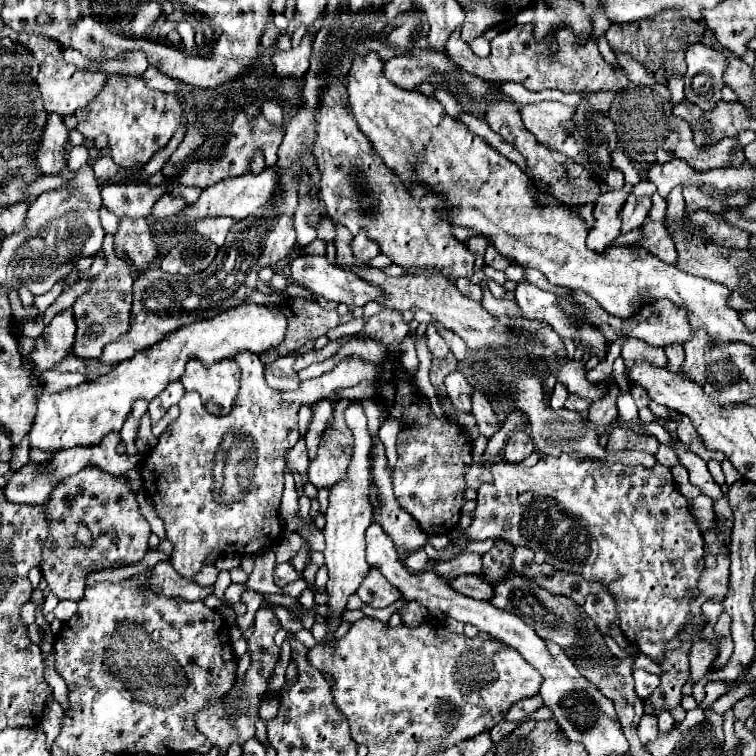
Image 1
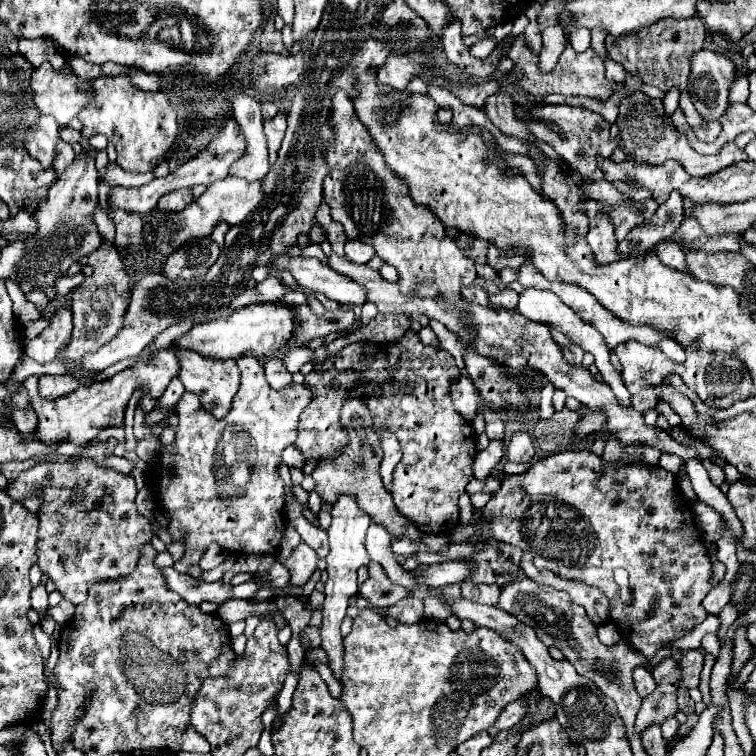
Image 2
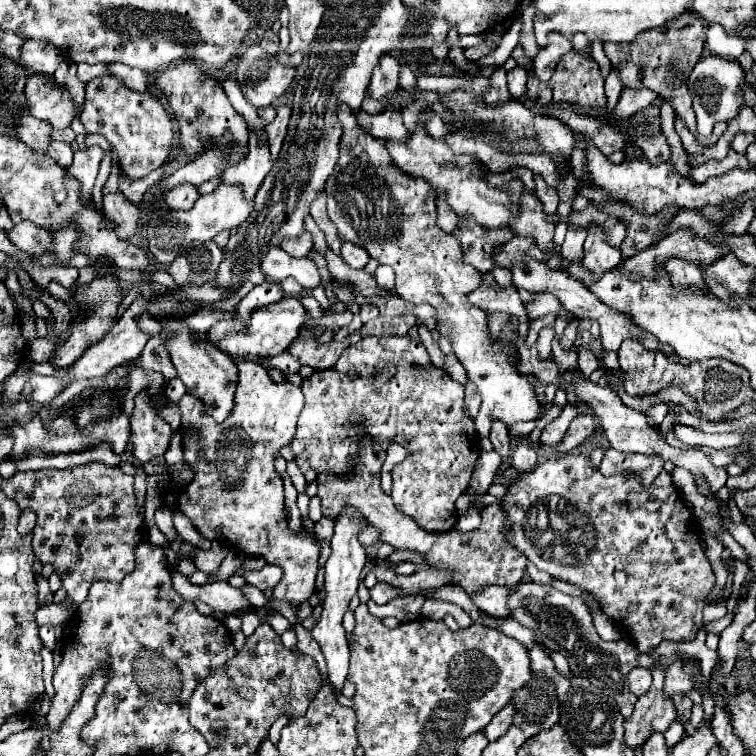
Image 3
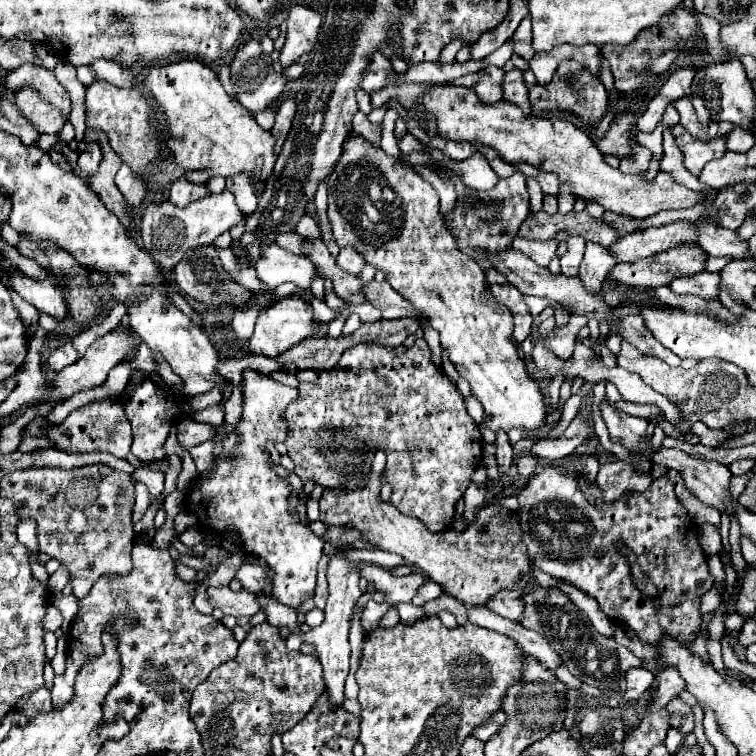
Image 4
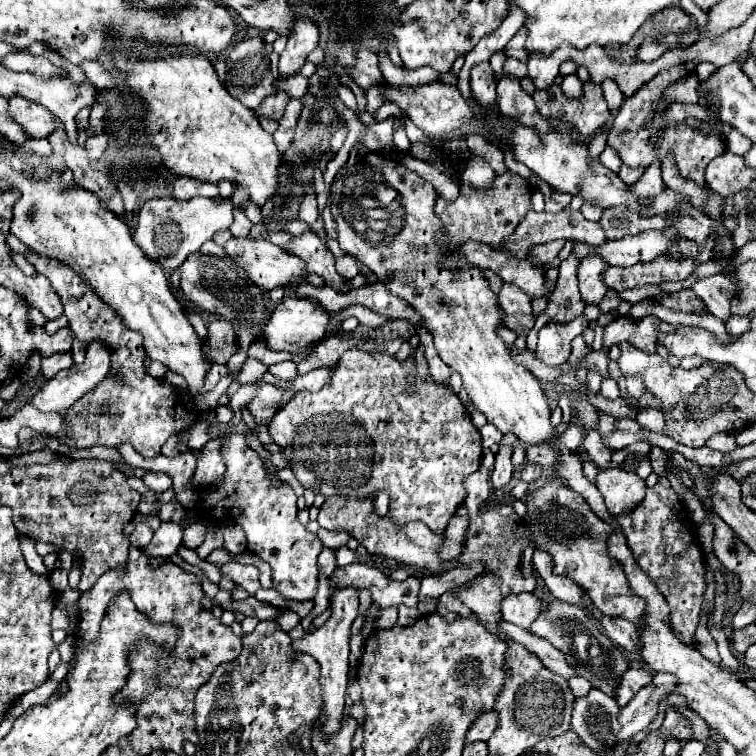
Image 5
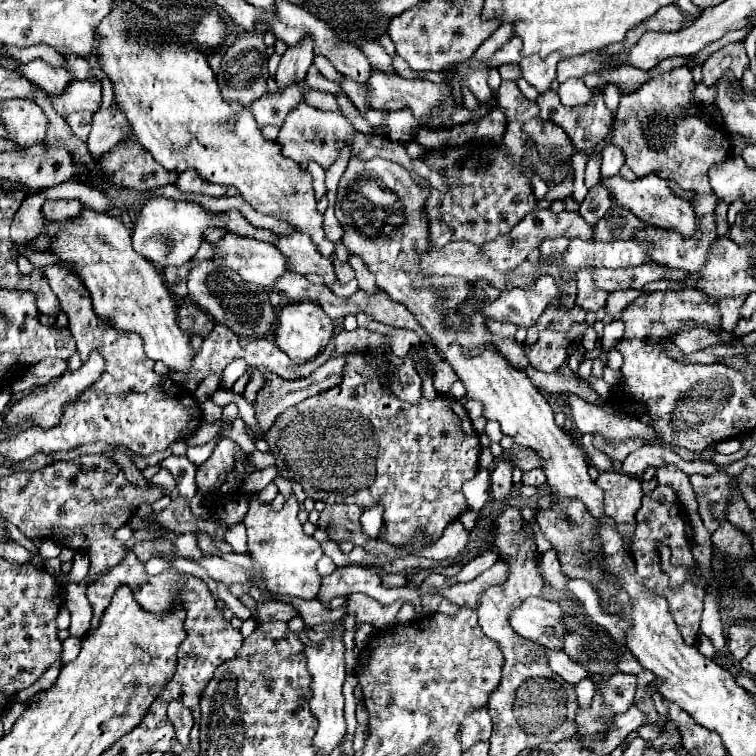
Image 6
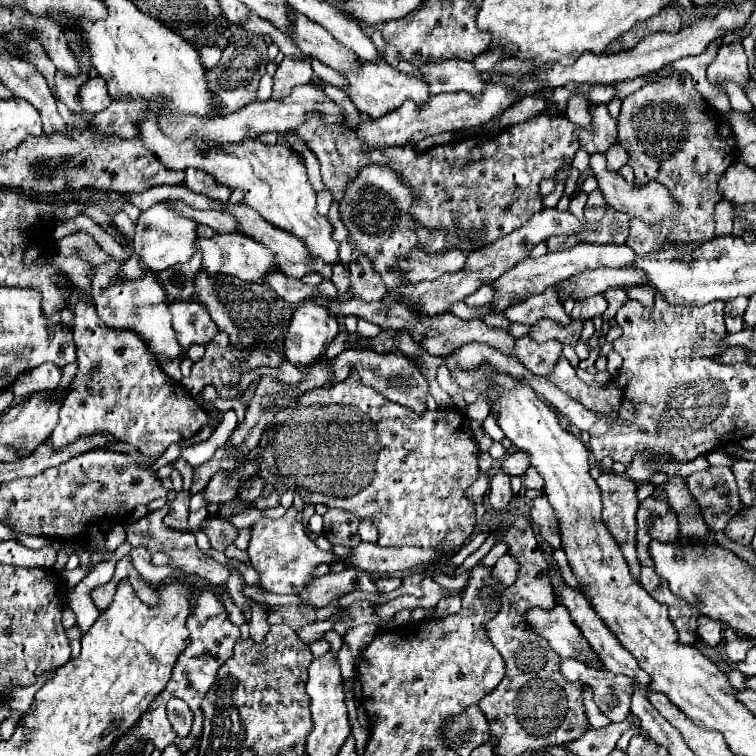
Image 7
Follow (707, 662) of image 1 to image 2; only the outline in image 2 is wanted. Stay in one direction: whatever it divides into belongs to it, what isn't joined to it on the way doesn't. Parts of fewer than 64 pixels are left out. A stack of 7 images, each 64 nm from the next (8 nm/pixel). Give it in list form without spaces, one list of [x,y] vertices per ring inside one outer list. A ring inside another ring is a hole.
[[[688,650],[680,660],[678,660],[678,666],[680,666],[680,682],[678,686],[680,688],[698,688],[698,682],[700,682],[700,670],[702,670],[702,660],[704,660],[704,654],[702,650]]]

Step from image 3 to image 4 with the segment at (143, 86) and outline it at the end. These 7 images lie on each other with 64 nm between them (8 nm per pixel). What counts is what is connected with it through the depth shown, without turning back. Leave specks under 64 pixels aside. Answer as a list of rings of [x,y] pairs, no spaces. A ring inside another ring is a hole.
[[[96,60],[90,68],[94,72],[94,80],[106,80],[108,84],[114,84],[120,88],[132,88],[134,76],[112,60]]]

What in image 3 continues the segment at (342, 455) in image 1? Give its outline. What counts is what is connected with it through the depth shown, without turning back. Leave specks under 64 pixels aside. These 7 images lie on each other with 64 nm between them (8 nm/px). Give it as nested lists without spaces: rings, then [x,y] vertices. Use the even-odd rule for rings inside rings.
[[[370,436],[362,438],[362,450],[356,458],[354,472],[346,476],[318,476],[318,498],[322,500],[322,514],[336,520],[346,506],[356,508],[356,512],[380,532],[380,540],[390,544],[394,550],[410,550],[424,556],[424,560],[436,570],[452,570],[454,578],[450,584],[460,586],[466,594],[476,594],[484,586],[518,586],[526,576],[526,556],[508,540],[504,528],[508,526],[506,514],[500,504],[490,504],[482,508],[482,524],[472,532],[426,532],[416,520],[404,516],[392,504],[380,488],[380,468],[384,464],[386,452]]]

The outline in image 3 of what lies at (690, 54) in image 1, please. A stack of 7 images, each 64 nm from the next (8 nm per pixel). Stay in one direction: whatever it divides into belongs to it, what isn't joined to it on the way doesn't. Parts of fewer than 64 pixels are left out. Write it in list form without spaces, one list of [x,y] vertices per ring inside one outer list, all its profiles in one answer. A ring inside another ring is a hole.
[[[704,56],[698,60],[698,64],[694,66],[688,78],[688,90],[692,94],[694,112],[698,118],[698,132],[702,136],[710,136],[712,126],[716,122],[728,122],[736,118],[738,110],[744,106],[744,98],[742,98],[744,84],[746,84],[746,74],[736,60],[718,58],[718,56]]]

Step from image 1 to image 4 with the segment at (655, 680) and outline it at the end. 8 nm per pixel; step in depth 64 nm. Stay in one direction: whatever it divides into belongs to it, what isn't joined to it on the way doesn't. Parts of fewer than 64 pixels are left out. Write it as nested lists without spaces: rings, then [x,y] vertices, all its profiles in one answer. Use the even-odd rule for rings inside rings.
[[[632,668],[626,672],[624,700],[638,700],[654,682],[654,674],[646,668]]]

